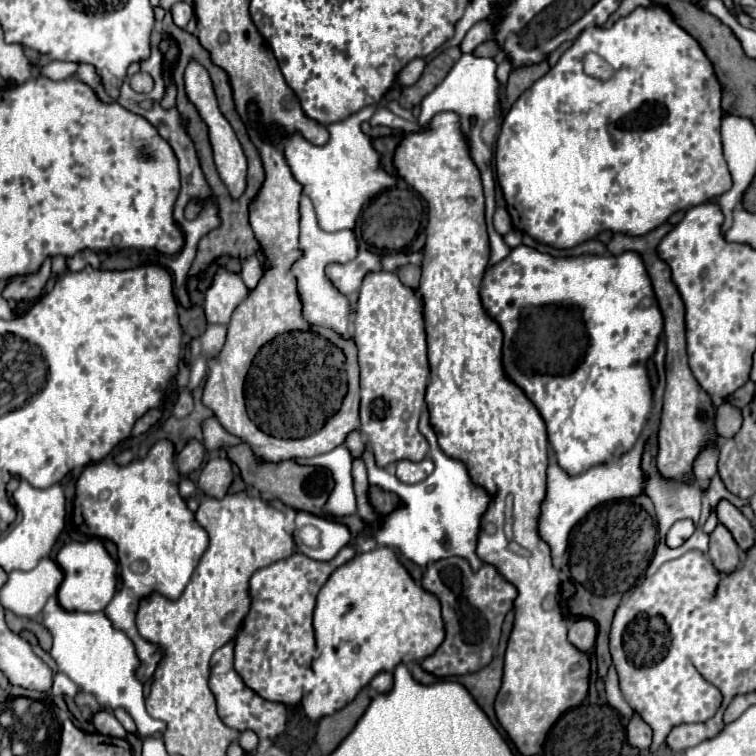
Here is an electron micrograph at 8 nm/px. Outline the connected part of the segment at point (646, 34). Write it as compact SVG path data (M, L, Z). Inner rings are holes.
M637 7L633 13L627 17L621 17L615 25L609 29L605 27L589 27L585 29L573 45L561 55L559 63L541 79L537 79L511 107L511 111L505 115L501 133L497 137L497 147L495 147L495 171L497 171L497 181L501 185L501 191L507 201L507 211L511 215L513 227L521 233L531 235L537 243L551 245L555 249L573 249L575 245L593 239L601 231L611 231L611 233L623 233L623 235L647 235L661 223L665 223L673 213L707 203L723 195L723 191L731 189L731 175L727 171L727 163L723 159L723 149L721 149L721 85L715 77L713 65L699 47L699 43L683 31L671 17L671 13L665 7ZM595 51L599 53L615 71L613 79L607 83L601 83L591 77L583 77L583 67L581 67L581 57L583 53Z

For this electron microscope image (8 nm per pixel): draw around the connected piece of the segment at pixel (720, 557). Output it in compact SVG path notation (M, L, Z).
M721 523L711 533L709 559L713 561L713 565L719 573L731 573L741 563L741 551L739 551L737 543L733 541L731 533Z

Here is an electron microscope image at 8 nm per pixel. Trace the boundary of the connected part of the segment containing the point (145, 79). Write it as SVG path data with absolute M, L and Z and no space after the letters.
M141 71L135 73L129 79L129 83L131 83L131 89L137 91L137 93L149 93L153 89L153 79L151 79L149 73L141 73Z

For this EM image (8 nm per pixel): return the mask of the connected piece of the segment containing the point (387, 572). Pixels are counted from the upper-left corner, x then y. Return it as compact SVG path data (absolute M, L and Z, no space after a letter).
M377 547L373 551L359 553L329 575L327 583L317 595L313 627L319 651L319 661L313 665L317 683L313 691L303 697L303 711L311 721L319 721L343 709L377 673L393 671L399 663L407 665L411 661L425 659L445 639L437 597L427 593L411 579L411 575L403 569L397 555L389 547Z

